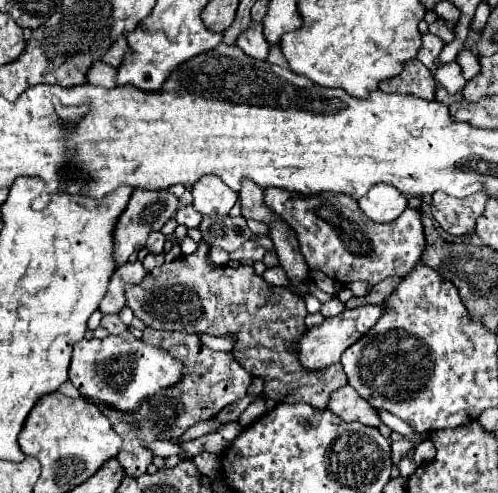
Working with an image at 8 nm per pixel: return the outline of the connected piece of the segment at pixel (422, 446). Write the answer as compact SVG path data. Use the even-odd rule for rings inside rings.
M427 439L427 441L423 441L423 443L419 443L419 445L415 447L413 459L415 459L417 465L421 465L421 463L429 463L429 459L433 459L433 455L435 455L435 447L433 447L433 443Z

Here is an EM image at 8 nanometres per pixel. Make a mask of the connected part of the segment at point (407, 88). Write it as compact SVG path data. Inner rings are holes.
M415 59L405 63L401 75L379 83L379 89L383 93L415 95L415 97L421 97L427 101L435 99L435 79L433 79L431 71L421 61L415 61Z

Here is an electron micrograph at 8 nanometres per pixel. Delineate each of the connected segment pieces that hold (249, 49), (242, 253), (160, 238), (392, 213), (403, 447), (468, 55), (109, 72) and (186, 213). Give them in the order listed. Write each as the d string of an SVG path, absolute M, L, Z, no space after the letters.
M251 23L249 31L237 39L237 47L241 47L249 57L265 61L269 55L269 43L263 37L263 25L261 23Z
M253 239L249 243L245 243L245 247L231 253L231 259L241 261L241 263L255 263L255 261L261 261L263 257L265 257L265 249Z
M153 231L147 239L147 247L151 253L163 253L163 245L165 245L165 235L161 231Z
M375 185L365 197L359 199L361 211L375 223L395 221L407 207L407 199L389 185Z
M403 437L403 439L399 439L399 441L393 441L391 447L393 447L393 463L397 465L397 463L415 447L415 443L413 443L409 437Z
M463 49L463 51L457 55L457 63L461 65L463 77L465 77L467 81L471 81L475 75L479 75L481 69L479 56L473 55L469 49Z
M97 61L97 63L91 63L91 67L87 71L87 83L101 85L101 87L113 87L115 75L117 75L115 67L109 67L109 65Z
M187 205L187 207L181 207L181 209L177 211L175 219L177 219L177 223L183 223L183 225L187 225L187 227L197 227L197 225L201 223L203 215L197 213L193 205Z

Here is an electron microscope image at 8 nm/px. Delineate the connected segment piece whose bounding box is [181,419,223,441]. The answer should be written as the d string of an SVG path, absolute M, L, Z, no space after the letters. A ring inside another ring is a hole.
M209 419L209 421L197 423L197 425L193 425L187 433L183 433L181 441L189 441L189 439L195 439L195 437L201 437L201 435L213 433L213 431L217 431L221 425L223 425L223 423L219 423L219 421L215 421L215 419Z

